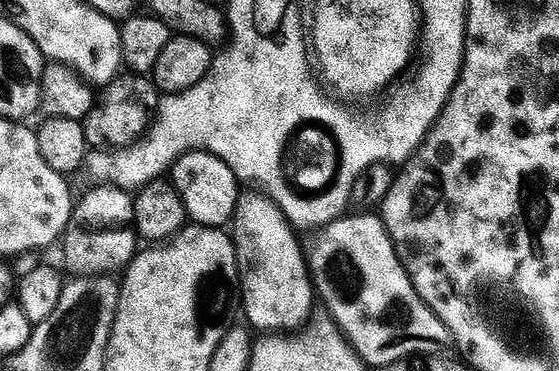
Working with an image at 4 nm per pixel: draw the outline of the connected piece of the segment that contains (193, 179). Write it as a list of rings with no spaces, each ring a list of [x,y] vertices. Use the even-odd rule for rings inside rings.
[[[188,151],[186,155],[175,160],[169,175],[175,188],[179,190],[188,220],[192,224],[223,229],[234,220],[235,207],[239,204],[241,194],[241,183],[231,172],[229,165],[225,165],[225,161],[221,161],[218,155],[213,155],[210,151]]]

